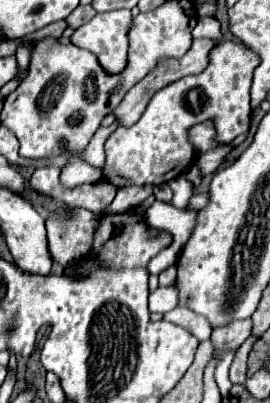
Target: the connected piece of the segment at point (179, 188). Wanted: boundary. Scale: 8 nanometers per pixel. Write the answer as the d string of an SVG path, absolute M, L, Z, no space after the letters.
M179 176L179 178L171 180L169 186L171 186L171 190L173 190L173 200L171 200L171 204L177 206L177 208L185 208L187 202L189 202L189 198L193 196L193 186L191 186L191 182L189 182L187 178Z

